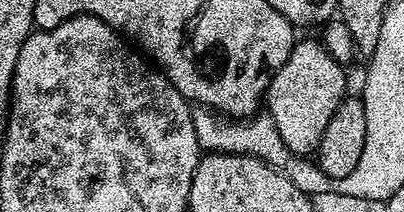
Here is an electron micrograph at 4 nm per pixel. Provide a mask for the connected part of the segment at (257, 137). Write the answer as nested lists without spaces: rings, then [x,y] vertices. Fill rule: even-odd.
[[[198,109],[194,111],[194,116],[192,117],[192,129],[196,129],[196,141],[203,152],[213,153],[219,151],[220,153],[232,153],[233,155],[251,155],[260,161],[264,161],[269,167],[275,167],[280,174],[288,177],[288,181],[292,181],[292,185],[296,185],[296,189],[301,191],[307,193],[335,191],[340,194],[348,194],[350,191],[350,187],[342,187],[342,182],[338,179],[333,179],[322,171],[312,169],[312,163],[309,158],[294,155],[290,152],[288,145],[284,145],[284,137],[280,137],[280,133],[276,129],[276,121],[272,121],[272,117],[268,113],[258,113],[253,117],[236,119],[219,115],[218,112],[209,109]]]

